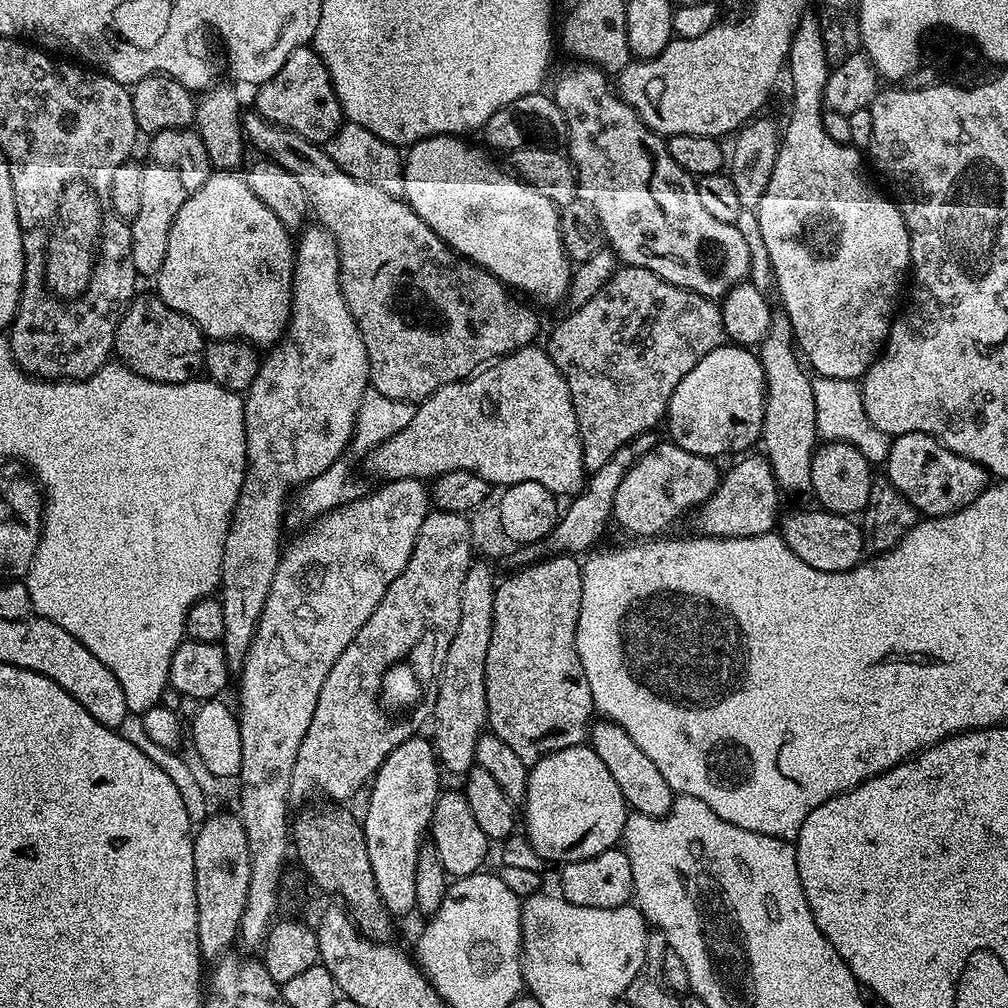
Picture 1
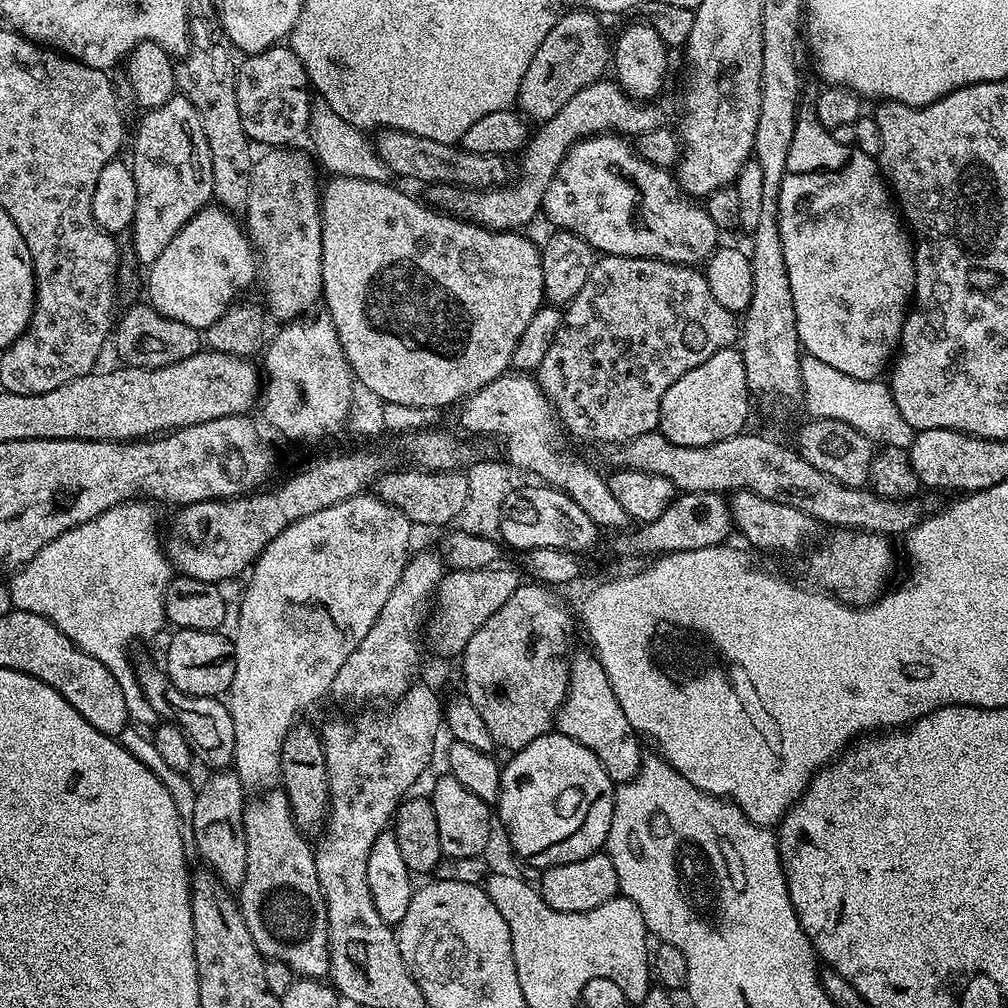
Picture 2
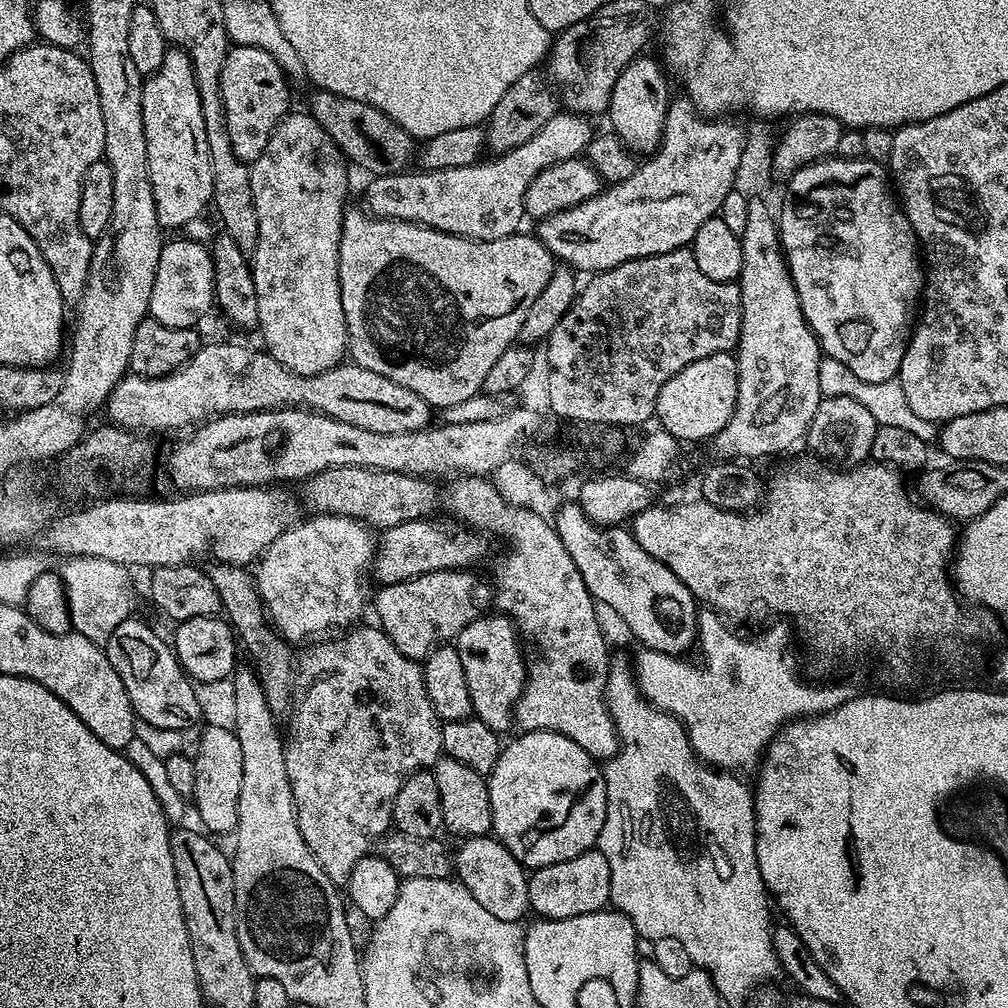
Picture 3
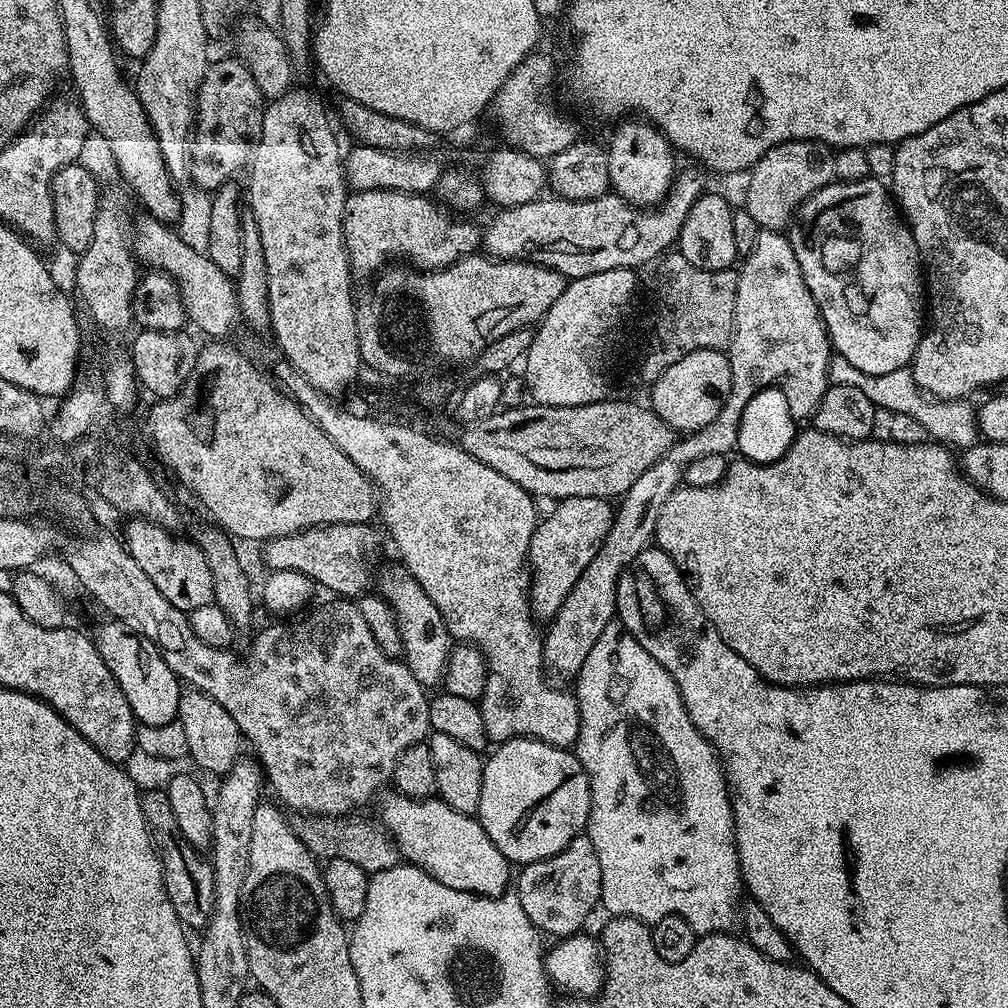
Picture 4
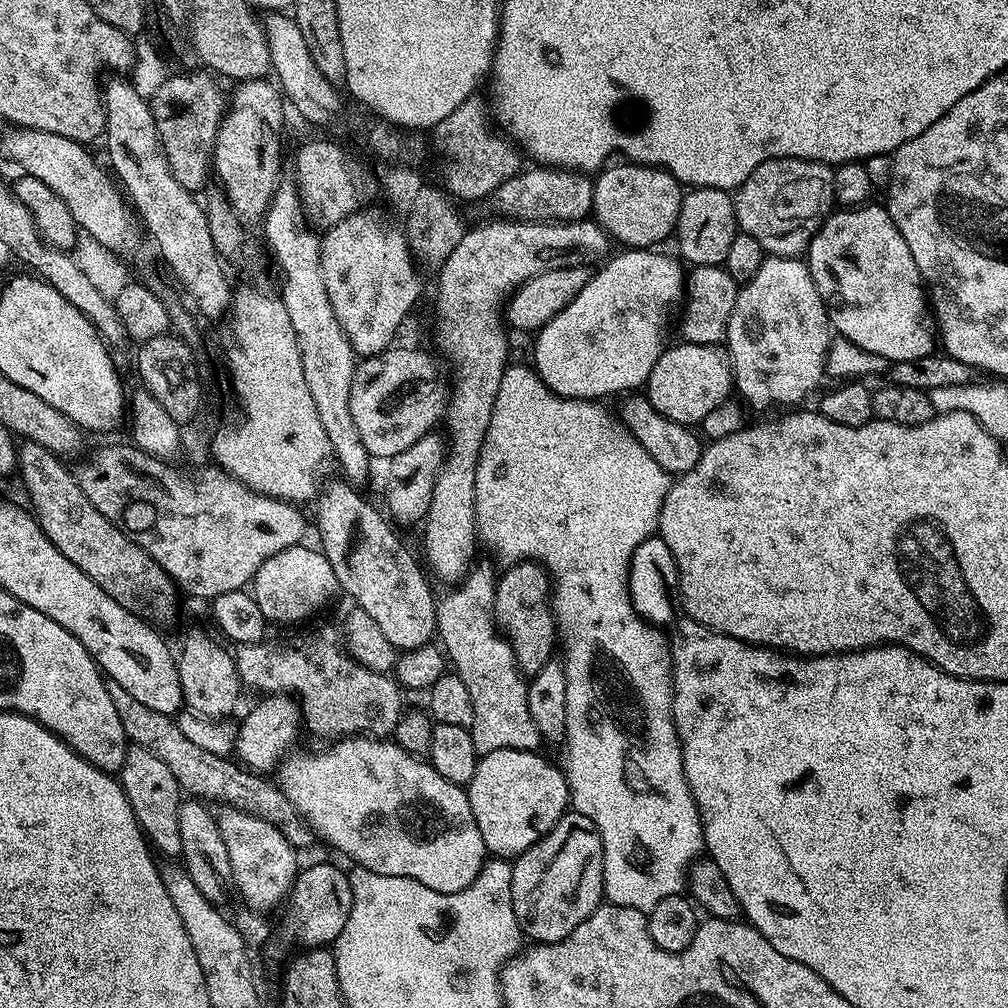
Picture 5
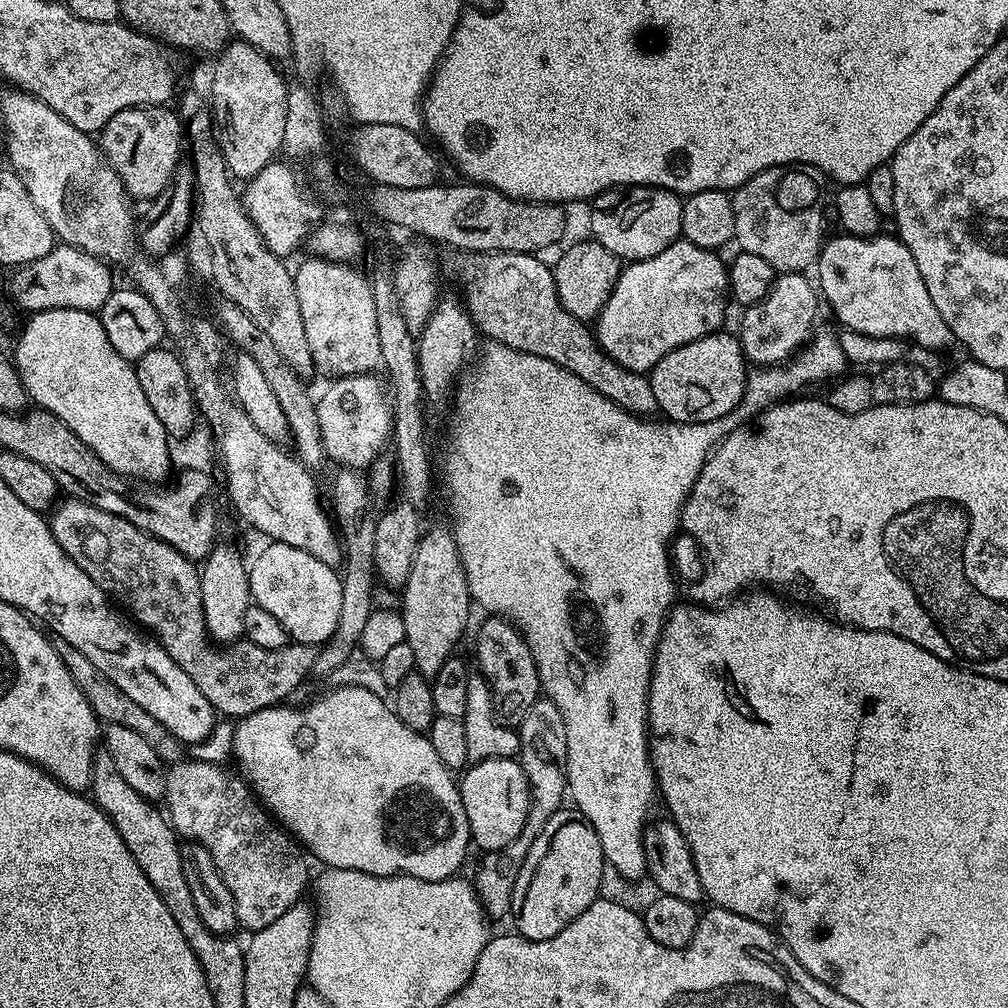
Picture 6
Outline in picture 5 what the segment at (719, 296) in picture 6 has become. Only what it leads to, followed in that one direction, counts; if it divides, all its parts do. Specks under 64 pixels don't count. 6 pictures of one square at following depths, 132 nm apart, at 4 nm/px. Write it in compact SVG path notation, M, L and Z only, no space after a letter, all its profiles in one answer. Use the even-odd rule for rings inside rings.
M620 250L614 256L589 275L574 302L567 304L535 333L536 349L532 352L531 363L545 386L559 396L600 402L605 399L603 396L635 393L647 385L654 362L658 362L669 343L672 311L681 307L686 296L685 265L675 255L663 256L660 250Z

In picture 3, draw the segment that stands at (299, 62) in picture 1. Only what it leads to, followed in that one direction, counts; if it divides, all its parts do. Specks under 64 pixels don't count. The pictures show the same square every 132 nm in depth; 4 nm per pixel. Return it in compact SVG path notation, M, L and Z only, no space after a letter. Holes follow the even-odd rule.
M241 44L229 47L226 54L226 62L222 66L222 78L220 79L220 97L224 107L226 118L226 130L230 130L230 142L234 146L234 154L245 162L257 160L266 150L266 142L270 142L270 134L279 126L280 121L289 115L288 88L290 81L284 71L266 54L266 50L258 50L258 46L242 46Z

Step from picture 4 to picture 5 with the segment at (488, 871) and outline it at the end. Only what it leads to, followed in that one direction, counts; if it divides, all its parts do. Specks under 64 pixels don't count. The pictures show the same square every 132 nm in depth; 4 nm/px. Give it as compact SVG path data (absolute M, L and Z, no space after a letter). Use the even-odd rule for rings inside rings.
M350 736L321 748L321 752L293 751L278 765L281 791L320 840L349 856L353 865L374 870L374 874L409 876L442 894L454 894L472 885L484 869L486 849L461 785L442 778L427 759L411 756L388 738Z

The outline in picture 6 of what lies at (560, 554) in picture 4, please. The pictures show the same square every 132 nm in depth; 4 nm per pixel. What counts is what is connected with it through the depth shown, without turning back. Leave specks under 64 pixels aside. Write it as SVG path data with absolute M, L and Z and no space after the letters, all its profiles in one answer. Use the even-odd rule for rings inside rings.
M495 614L487 617L488 621L476 632L476 660L480 663L479 671L482 673L489 686L492 687L492 703L496 706L496 717L508 728L519 729L522 718L526 718L530 706L534 706L536 700L541 699L540 675L534 662L534 654L530 646L524 641L520 629L507 618L501 618Z

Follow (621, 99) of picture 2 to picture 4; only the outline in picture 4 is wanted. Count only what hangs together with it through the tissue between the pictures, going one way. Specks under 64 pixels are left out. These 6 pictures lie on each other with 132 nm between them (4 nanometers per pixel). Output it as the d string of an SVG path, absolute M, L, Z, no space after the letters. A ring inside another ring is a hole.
M398 190L353 191L344 207L344 248L348 252L349 265L357 277L371 277L379 273L385 265L395 261L392 260L395 256L401 256L404 259L401 261L411 262L420 270L448 268L454 262L473 255L481 247L481 225L471 224L468 220L471 219L449 212L428 194Z

